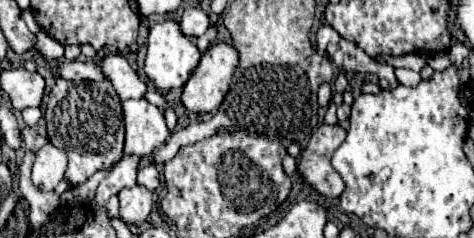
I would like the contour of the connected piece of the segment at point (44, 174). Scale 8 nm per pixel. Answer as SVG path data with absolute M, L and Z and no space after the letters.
M47 140L45 146L37 150L31 180L35 182L35 188L39 188L39 190L53 190L63 180L65 168L67 168L65 152L55 148Z

